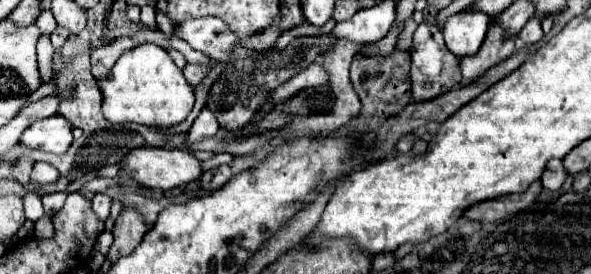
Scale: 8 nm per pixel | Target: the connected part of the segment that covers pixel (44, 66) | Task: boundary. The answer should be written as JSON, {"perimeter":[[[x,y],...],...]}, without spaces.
{"perimeter":[[[41,36],[37,44],[37,58],[39,58],[39,72],[43,84],[49,84],[53,80],[51,76],[51,58],[53,58],[53,46],[49,42],[49,36]]]}

